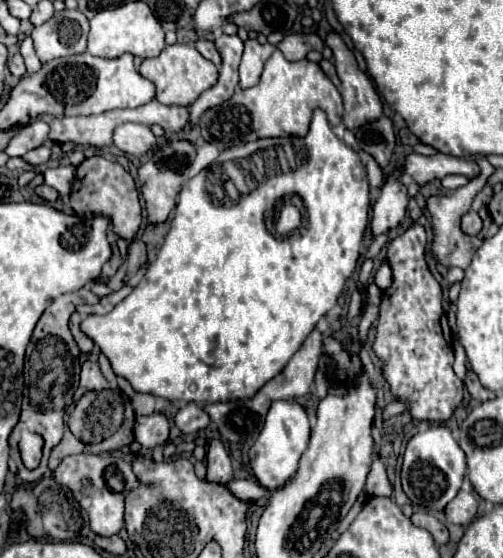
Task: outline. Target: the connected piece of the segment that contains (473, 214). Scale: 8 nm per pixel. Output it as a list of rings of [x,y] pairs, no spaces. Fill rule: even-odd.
[[[469,211],[465,213],[465,217],[461,219],[461,227],[465,233],[469,235],[477,235],[481,231],[481,217],[477,211]]]

